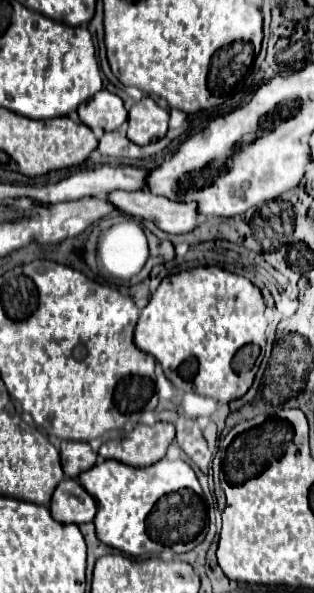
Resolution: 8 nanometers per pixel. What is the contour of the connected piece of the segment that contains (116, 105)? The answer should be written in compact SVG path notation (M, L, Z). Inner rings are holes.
M102 89L90 101L78 107L78 117L90 129L100 127L104 131L116 131L126 121L128 111L118 95Z

